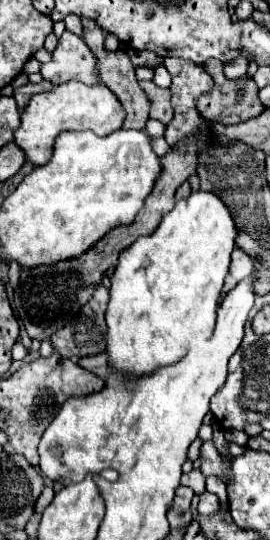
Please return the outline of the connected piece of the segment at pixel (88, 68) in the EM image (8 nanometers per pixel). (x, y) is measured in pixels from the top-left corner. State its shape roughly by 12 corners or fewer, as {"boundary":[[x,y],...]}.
{"boundary":[[64,31],[42,77],[54,85],[76,79],[98,85],[96,55]]}

